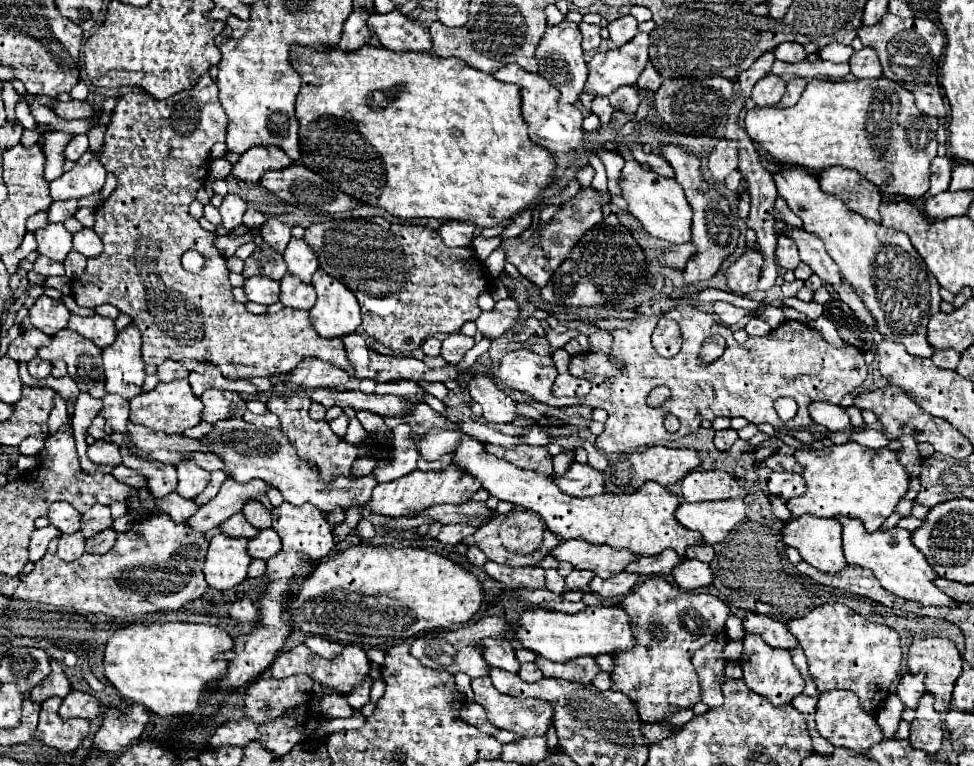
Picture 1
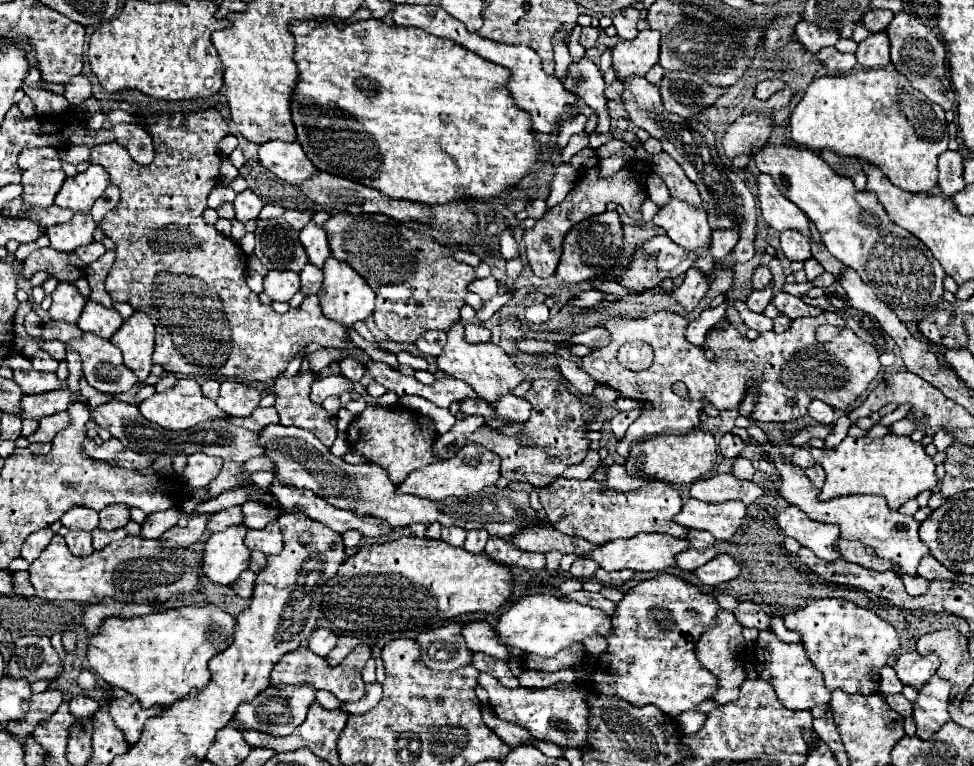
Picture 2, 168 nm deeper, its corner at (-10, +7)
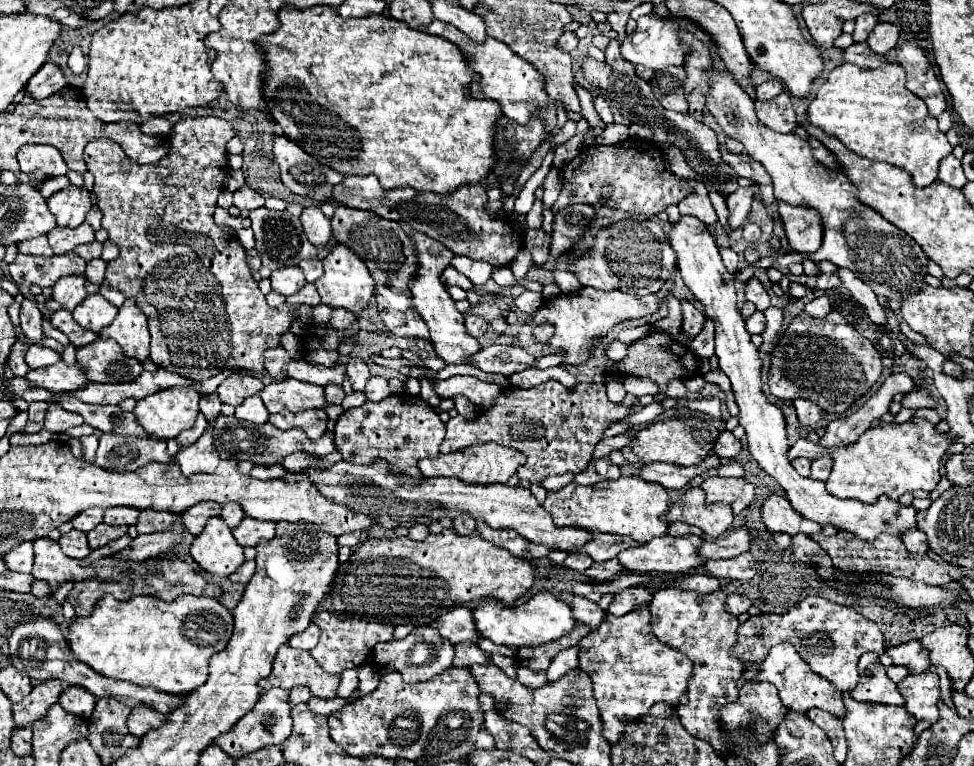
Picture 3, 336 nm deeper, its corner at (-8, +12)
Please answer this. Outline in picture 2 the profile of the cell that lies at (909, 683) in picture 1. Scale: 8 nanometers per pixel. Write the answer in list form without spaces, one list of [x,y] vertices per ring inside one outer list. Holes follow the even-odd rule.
[[[912,651],[898,657],[898,661],[894,663],[894,671],[904,685],[920,689],[936,673],[938,663],[940,659],[936,659],[936,655],[920,655]]]

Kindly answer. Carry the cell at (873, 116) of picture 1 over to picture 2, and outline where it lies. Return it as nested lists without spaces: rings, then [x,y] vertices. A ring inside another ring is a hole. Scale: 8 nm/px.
[[[892,65],[886,69],[856,71],[856,75],[822,75],[816,77],[796,109],[790,115],[790,139],[806,149],[830,149],[844,157],[858,157],[882,169],[882,173],[900,189],[912,193],[928,193],[938,185],[936,159],[948,149],[948,123],[944,111],[926,95],[916,91],[910,81]]]

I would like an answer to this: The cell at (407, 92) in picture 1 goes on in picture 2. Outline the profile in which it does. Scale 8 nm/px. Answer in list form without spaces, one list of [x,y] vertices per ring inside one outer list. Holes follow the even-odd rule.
[[[336,19],[302,21],[302,23],[294,21],[290,25],[290,31],[296,37],[294,61],[300,69],[300,79],[292,95],[292,123],[296,127],[298,141],[304,147],[304,153],[320,171],[328,171],[332,175],[340,175],[344,179],[352,179],[362,185],[368,185],[380,191],[382,195],[388,195],[390,199],[408,199],[416,203],[434,205],[434,203],[452,203],[460,199],[478,199],[488,203],[490,199],[502,197],[506,191],[510,191],[538,163],[542,149],[536,139],[536,133],[532,131],[532,119],[526,111],[520,111],[516,103],[512,103],[512,95],[504,91],[504,83],[508,83],[510,79],[510,71],[506,67],[484,61],[476,53],[452,41],[444,41],[440,37],[428,35],[426,31],[386,25],[384,21],[378,19],[366,19],[354,23],[336,21]]]

